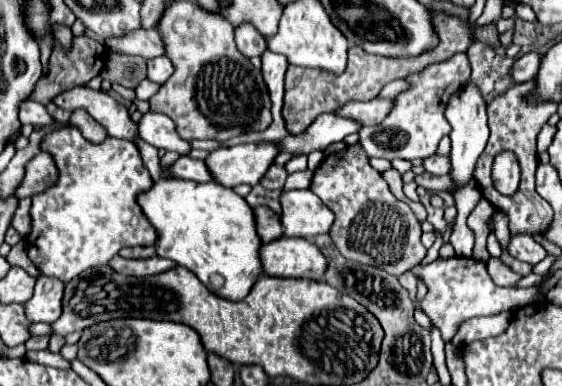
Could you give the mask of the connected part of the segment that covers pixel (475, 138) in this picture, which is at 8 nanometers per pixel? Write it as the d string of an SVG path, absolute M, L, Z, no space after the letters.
M467 84L463 86L453 98L451 102L447 104L447 110L445 110L445 118L449 120L451 124L451 152L449 152L449 160L451 160L451 180L455 184L455 190L463 188L465 184L469 184L473 180L473 170L475 170L475 164L481 156L481 152L485 150L485 144L487 144L487 138L489 138L489 128L487 128L487 114L485 114L485 102L477 90L475 84Z

